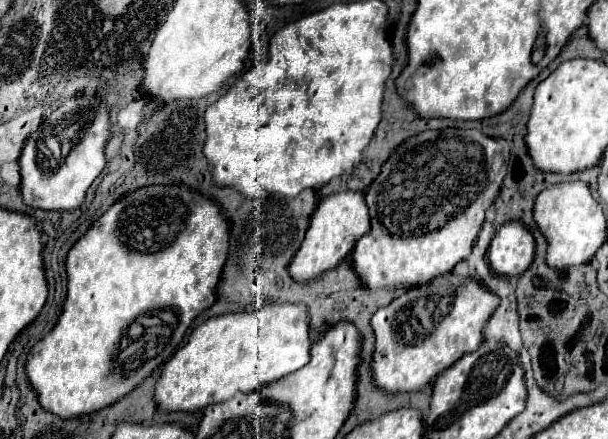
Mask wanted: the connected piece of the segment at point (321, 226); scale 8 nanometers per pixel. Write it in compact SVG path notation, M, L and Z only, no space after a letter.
M348 190L348 192L340 192L324 198L314 210L310 218L310 226L306 230L306 238L288 266L290 276L296 282L306 282L334 268L352 252L356 240L362 238L368 230L370 230L370 218L368 218L368 206L362 192Z

